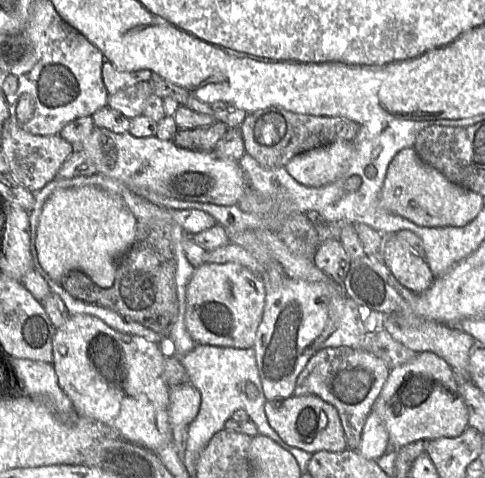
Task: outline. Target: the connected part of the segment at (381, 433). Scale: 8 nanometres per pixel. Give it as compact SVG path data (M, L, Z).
M371 411L362 431L358 453L369 460L377 461L387 449L389 433L382 419Z

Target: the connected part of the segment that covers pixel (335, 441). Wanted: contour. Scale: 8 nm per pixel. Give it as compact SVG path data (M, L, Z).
M315 395L291 396L267 401L265 415L271 428L284 443L310 454L319 451L342 452L349 449L336 408Z

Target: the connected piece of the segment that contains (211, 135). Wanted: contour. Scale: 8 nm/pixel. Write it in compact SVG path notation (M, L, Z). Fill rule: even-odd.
M220 121L194 129L179 129L173 142L186 149L196 151L211 151L227 132L228 127Z

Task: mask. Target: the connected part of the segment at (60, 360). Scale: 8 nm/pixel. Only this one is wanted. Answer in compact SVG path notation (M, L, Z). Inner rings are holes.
M71 314L64 325L57 328L53 337L53 362L52 365L56 371L58 382L62 390L71 399L73 406L79 418L90 419L107 430L115 430L120 437L132 443L139 444L147 449L157 453L172 443L173 428L169 421L169 393L170 387L163 379L163 366L165 355L159 344L146 340L145 338L122 333L109 325L98 317L89 314Z

